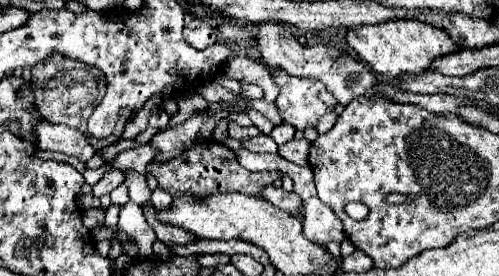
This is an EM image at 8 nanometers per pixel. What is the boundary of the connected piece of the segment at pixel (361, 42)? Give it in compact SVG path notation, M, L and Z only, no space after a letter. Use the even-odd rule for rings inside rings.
M395 18L395 20L387 20L381 24L373 24L373 26L351 28L351 30L347 30L345 40L355 50L355 54L371 66L373 72L377 72L393 82L403 72L423 74L435 56L445 56L445 54L457 50L457 46L447 36L447 32L443 32L441 28L435 28L431 24L425 24L421 20L415 20L415 18Z

